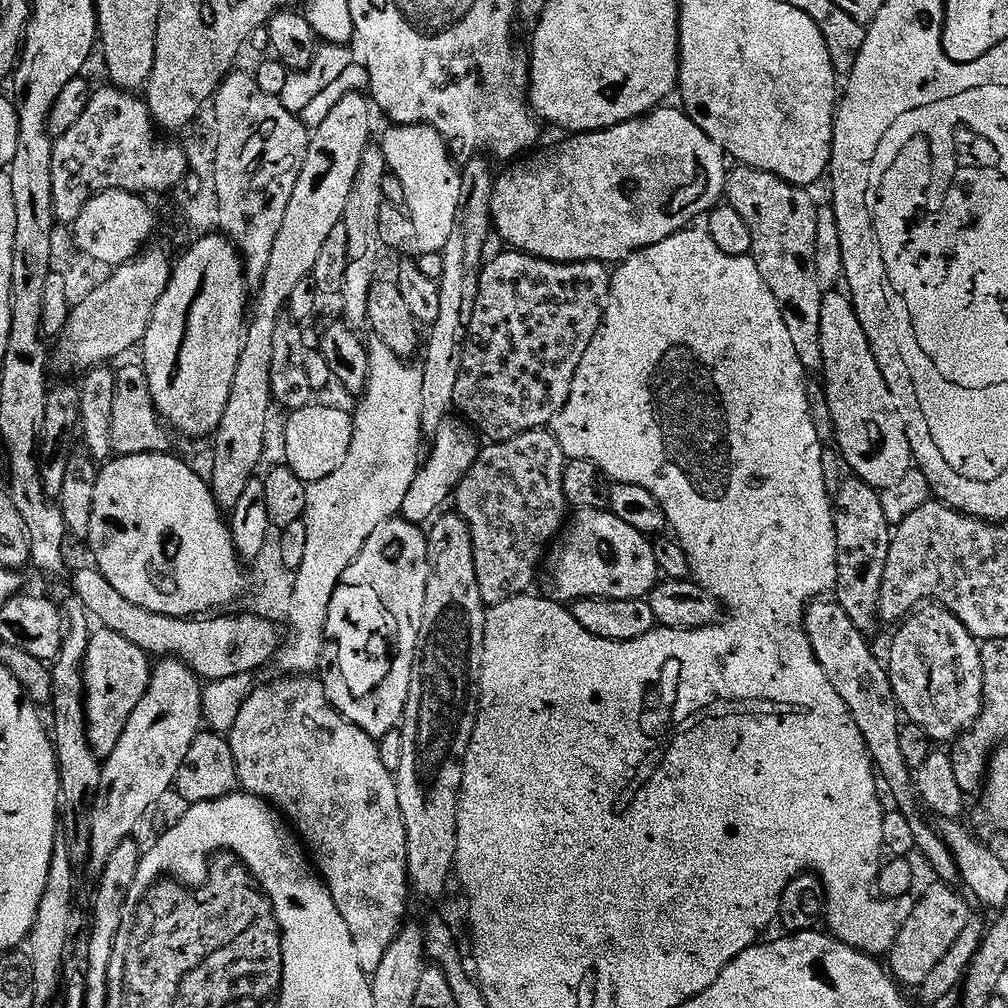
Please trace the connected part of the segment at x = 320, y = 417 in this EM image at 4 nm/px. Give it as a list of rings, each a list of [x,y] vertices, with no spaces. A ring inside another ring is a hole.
[[[311,404],[289,413],[284,430],[285,465],[304,483],[316,483],[334,474],[346,462],[353,442],[353,415],[334,406]]]

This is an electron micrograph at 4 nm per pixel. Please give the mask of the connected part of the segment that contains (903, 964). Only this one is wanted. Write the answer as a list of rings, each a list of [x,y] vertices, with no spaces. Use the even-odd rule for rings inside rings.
[[[943,882],[933,883],[933,888],[921,900],[917,899],[912,906],[905,925],[895,933],[892,950],[887,953],[886,964],[893,976],[905,989],[919,989],[932,973],[934,966],[946,957],[950,946],[965,929],[970,917],[968,904],[955,891],[955,887]]]

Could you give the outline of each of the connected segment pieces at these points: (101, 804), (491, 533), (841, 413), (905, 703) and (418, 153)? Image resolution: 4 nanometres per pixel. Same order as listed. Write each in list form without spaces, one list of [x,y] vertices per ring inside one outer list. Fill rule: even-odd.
[[[164,658],[152,669],[150,686],[146,694],[142,694],[142,702],[134,706],[134,714],[130,714],[130,722],[126,722],[126,730],[122,730],[122,739],[114,746],[114,754],[110,754],[102,764],[102,782],[96,795],[96,805],[92,811],[92,829],[90,830],[90,854],[87,867],[93,868],[96,874],[104,871],[106,862],[110,862],[110,854],[122,846],[124,840],[133,835],[136,823],[163,798],[173,791],[179,767],[190,751],[191,743],[202,731],[204,719],[204,688],[202,681],[189,664],[175,658]]]
[[[551,431],[524,432],[512,440],[481,447],[474,466],[456,488],[455,511],[470,526],[478,586],[485,605],[523,596],[535,580],[537,583],[542,561],[570,512],[564,493],[565,463],[562,446]]]
[[[825,291],[822,302],[822,383],[834,418],[834,444],[845,456],[855,479],[883,490],[898,486],[898,482],[913,471],[910,438],[906,438],[894,394],[890,394],[890,386],[886,386],[886,378],[882,378],[866,330],[862,330],[862,322],[858,322],[856,307],[841,292]]]
[[[939,606],[921,607],[896,631],[898,632],[892,640],[892,653],[888,660],[886,656],[886,667],[901,713],[911,723],[922,726],[922,730],[926,730],[932,741],[955,741],[972,727],[972,723],[980,717],[980,711],[984,708],[981,645],[955,614]]]
[[[397,124],[389,129],[382,141],[384,157],[388,163],[389,173],[396,176],[398,182],[402,182],[402,188],[406,190],[404,208],[413,222],[415,239],[417,241],[436,240],[435,247],[443,250],[450,234],[454,234],[454,222],[462,198],[462,182],[464,181],[461,169],[450,151],[449,141],[428,124]]]

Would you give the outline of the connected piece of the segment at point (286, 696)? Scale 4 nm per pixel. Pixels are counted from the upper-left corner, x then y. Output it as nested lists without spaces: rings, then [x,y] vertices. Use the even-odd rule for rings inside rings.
[[[294,676],[280,678],[277,684],[268,684],[265,688],[257,687],[244,699],[244,704],[238,710],[238,718],[234,722],[232,731],[227,737],[229,746],[233,750],[234,762],[237,768],[239,787],[249,792],[251,796],[261,796],[273,808],[279,810],[294,825],[305,849],[310,853],[310,859],[324,884],[334,898],[334,906],[338,906],[338,914],[346,921],[350,929],[350,938],[354,938],[354,950],[358,954],[358,966],[366,973],[374,973],[382,963],[386,950],[396,940],[397,934],[406,923],[404,915],[408,912],[408,896],[410,897],[410,881],[408,878],[408,843],[406,842],[406,822],[402,818],[402,806],[398,806],[398,786],[391,767],[384,765],[380,757],[377,737],[366,734],[357,724],[351,724],[333,704],[328,703],[328,693],[325,685],[319,684],[312,676]]]

